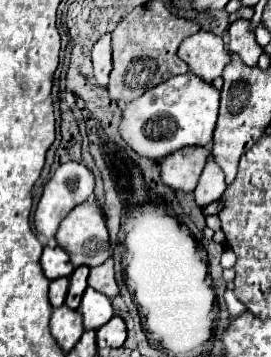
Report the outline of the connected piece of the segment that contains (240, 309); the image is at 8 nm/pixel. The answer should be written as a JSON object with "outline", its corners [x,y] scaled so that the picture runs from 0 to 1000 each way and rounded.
{"outline":[[[834,815],[834,826],[827,826],[827,838],[834,838],[834,854],[841,854],[841,877],[849,877],[849,894],[871,894],[878,882],[893,882],[900,871],[908,871],[908,860],[863,832],[863,821],[856,815]]]}

